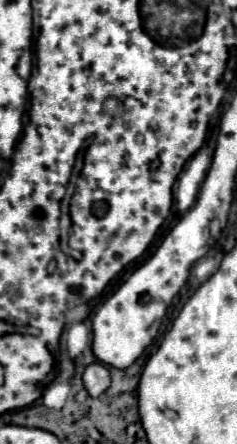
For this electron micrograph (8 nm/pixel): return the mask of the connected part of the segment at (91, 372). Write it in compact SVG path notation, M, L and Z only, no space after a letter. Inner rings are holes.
M93 362L85 368L83 372L83 386L87 390L87 394L91 398L97 398L101 396L111 384L111 378L109 378L109 370L101 364L101 362Z

